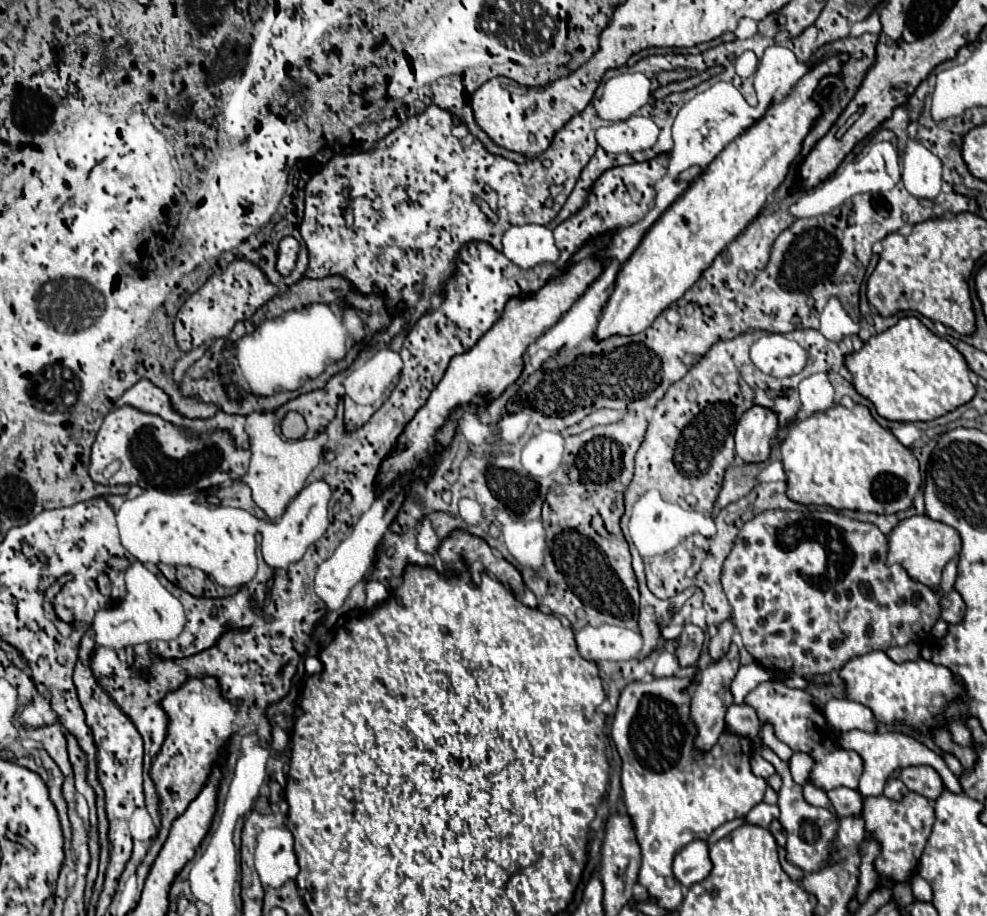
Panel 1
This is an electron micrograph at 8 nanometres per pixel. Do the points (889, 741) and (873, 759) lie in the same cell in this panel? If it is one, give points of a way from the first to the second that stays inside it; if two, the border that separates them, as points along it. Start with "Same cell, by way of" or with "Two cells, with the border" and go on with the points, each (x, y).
Same cell, by way of (870, 757)

